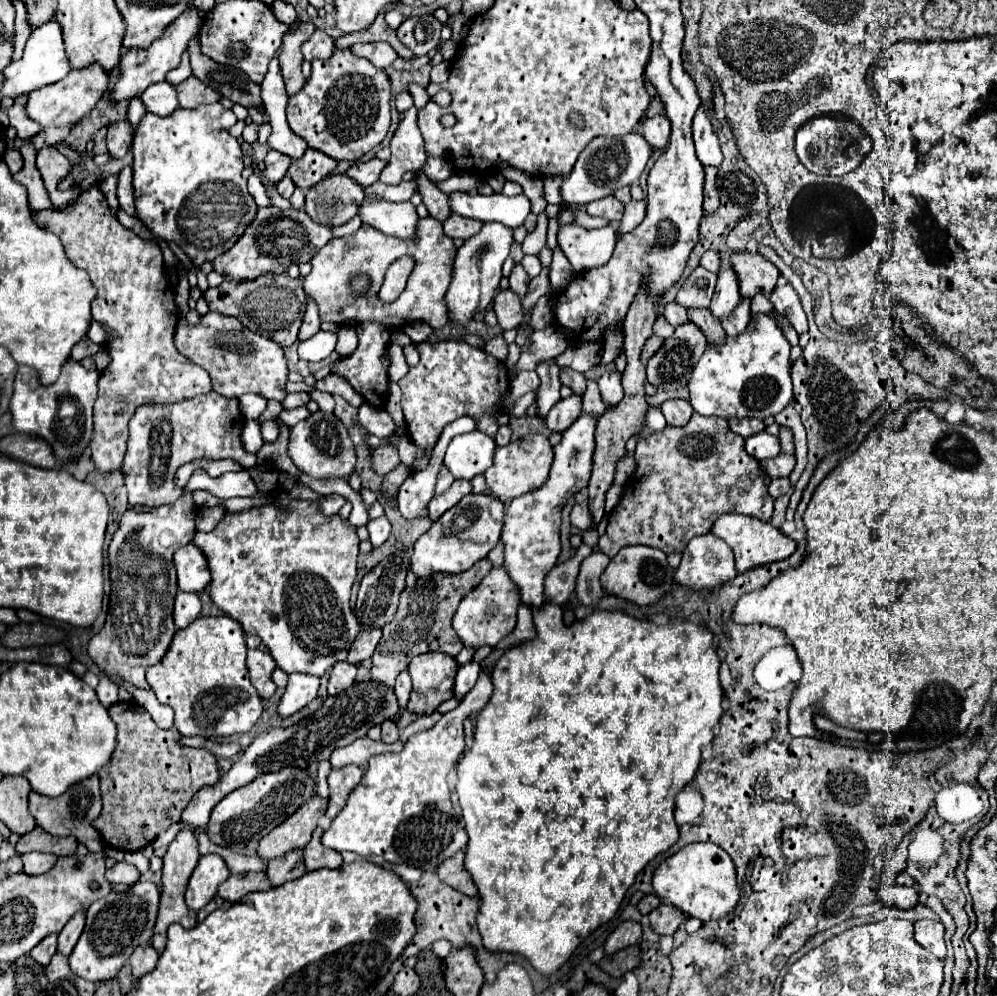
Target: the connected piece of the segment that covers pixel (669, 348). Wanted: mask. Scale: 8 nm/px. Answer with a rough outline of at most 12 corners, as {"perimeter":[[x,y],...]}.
{"perimeter":[[695,324],[675,328],[649,360],[647,382],[687,386],[707,348]]}

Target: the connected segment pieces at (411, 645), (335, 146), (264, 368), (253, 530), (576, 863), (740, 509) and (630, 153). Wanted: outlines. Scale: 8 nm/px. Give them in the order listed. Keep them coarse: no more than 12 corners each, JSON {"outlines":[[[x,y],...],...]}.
{"outlines":[[[489,574],[415,580],[371,656],[371,682],[393,688],[425,652],[457,656],[453,614]],[[349,48],[311,62],[287,122],[357,162],[391,122],[387,72]],[[207,312],[175,348],[225,398],[283,402],[283,348]],[[315,502],[227,512],[209,596],[321,678],[361,626],[359,538]],[[701,624],[505,652],[457,764],[491,954],[549,978],[677,842]],[[717,416],[639,438],[599,550],[683,552],[769,480]],[[641,134],[595,138],[561,184],[567,206],[639,180],[651,156]]]}

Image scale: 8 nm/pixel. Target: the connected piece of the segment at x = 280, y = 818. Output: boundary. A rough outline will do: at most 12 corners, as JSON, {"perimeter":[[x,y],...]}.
{"perimeter":[[297,766],[257,776],[211,812],[209,840],[259,842],[315,794]]}

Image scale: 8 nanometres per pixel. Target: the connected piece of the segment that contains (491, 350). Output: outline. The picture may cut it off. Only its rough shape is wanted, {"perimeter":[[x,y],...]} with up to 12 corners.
{"perimeter":[[503,336],[485,344],[487,354],[497,360],[507,358],[507,344]]}

